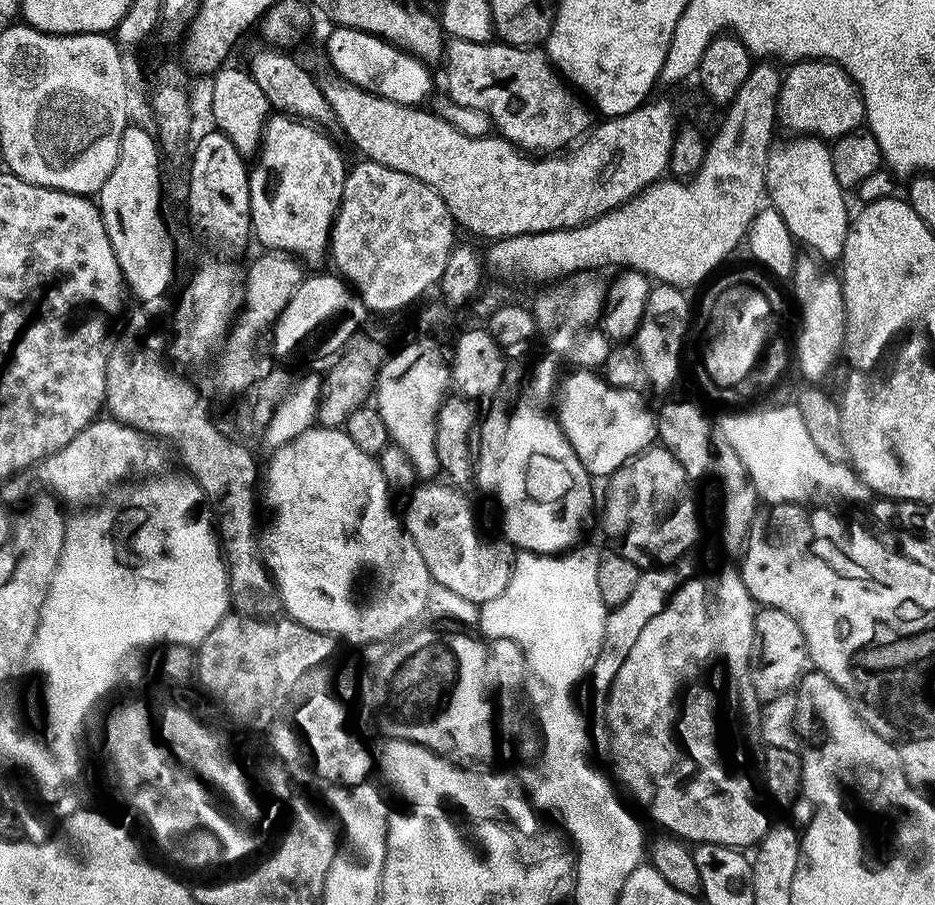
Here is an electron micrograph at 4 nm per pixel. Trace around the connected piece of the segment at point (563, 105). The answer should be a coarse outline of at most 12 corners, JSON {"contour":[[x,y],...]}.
{"contour":[[449,39],[447,99],[529,154],[589,131],[543,51]]}

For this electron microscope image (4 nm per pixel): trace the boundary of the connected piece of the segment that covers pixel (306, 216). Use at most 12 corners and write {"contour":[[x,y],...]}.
{"contour":[[269,115],[248,173],[255,243],[329,255],[344,156]]}

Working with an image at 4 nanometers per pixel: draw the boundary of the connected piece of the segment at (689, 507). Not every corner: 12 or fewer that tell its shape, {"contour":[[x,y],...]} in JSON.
{"contour":[[653,446],[613,472],[604,516],[668,566],[704,528],[693,477]]}

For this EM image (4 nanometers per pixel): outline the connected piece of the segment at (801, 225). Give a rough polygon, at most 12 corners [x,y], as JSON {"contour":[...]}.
{"contour":[[811,134],[777,143],[767,199],[797,245],[844,255],[845,189],[831,147]]}

